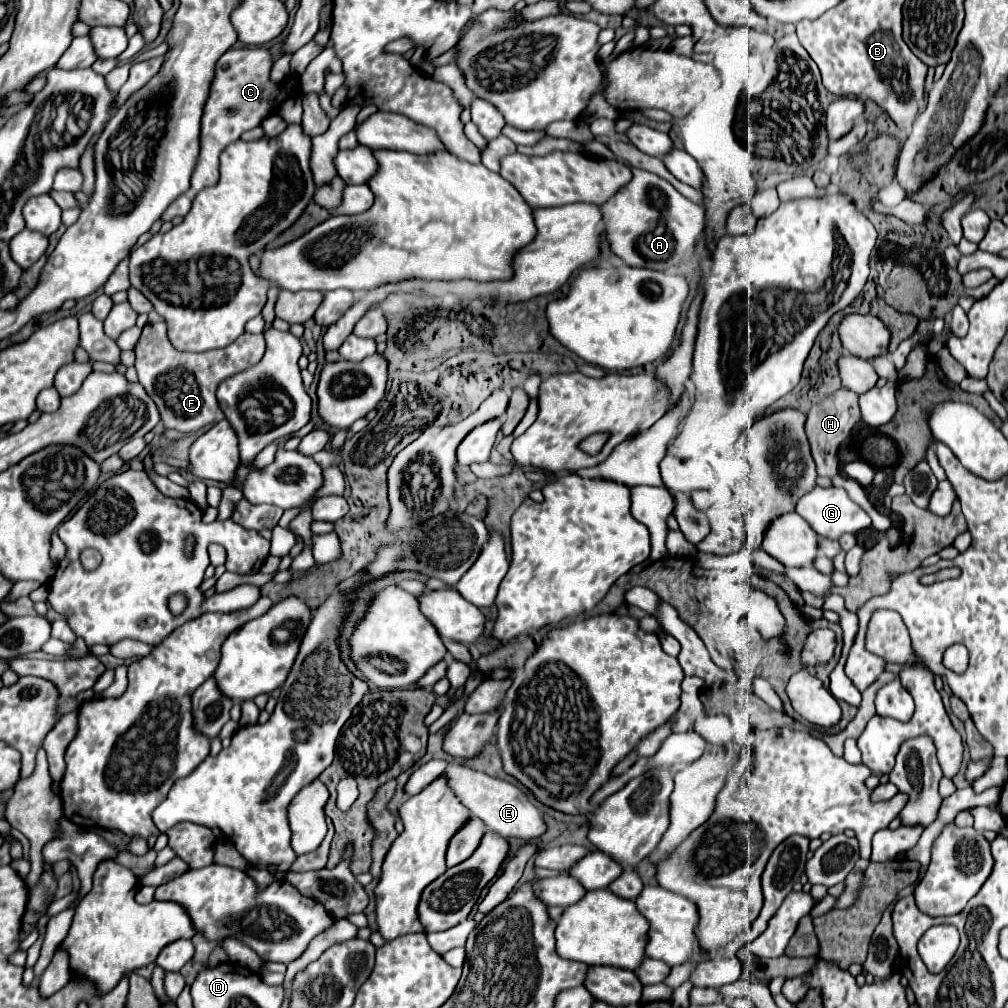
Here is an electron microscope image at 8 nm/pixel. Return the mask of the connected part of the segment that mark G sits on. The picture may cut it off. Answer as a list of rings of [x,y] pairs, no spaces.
[[[816,487],[814,491],[810,491],[808,495],[804,495],[798,505],[796,505],[796,513],[802,515],[808,525],[822,537],[826,539],[840,539],[844,533],[858,533],[862,529],[868,529],[872,525],[868,513],[856,505],[848,493],[840,487],[830,487],[830,489],[822,489],[822,487]]]

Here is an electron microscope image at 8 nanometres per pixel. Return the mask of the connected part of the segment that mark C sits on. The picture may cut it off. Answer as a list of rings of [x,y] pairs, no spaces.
[[[262,47],[230,49],[220,57],[216,77],[214,77],[214,83],[212,83],[212,91],[210,91],[210,97],[206,101],[204,115],[202,115],[202,133],[200,133],[202,151],[200,151],[200,157],[198,157],[198,165],[192,173],[190,189],[184,195],[180,195],[166,209],[166,213],[162,215],[164,221],[172,221],[176,215],[184,217],[190,211],[190,205],[192,205],[194,197],[202,189],[218,183],[218,179],[220,179],[218,157],[224,151],[224,147],[238,141],[244,131],[260,127],[262,121],[268,119],[272,113],[278,113],[278,109],[284,103],[284,95],[290,95],[290,97],[302,95],[298,77],[288,77],[286,81],[276,83],[276,81],[270,79],[270,67],[272,67],[272,55],[270,55],[270,51],[266,51]]]

